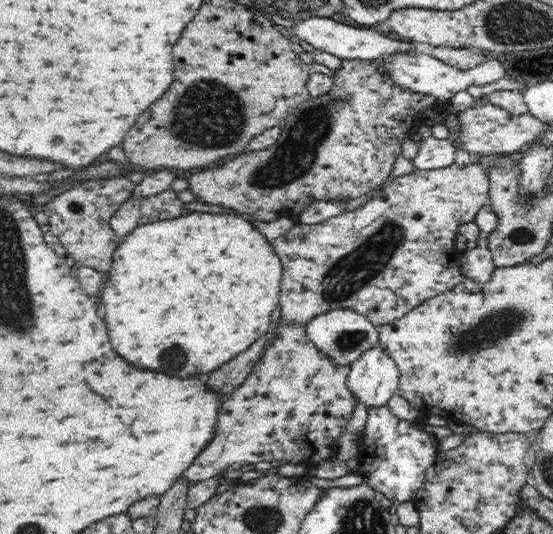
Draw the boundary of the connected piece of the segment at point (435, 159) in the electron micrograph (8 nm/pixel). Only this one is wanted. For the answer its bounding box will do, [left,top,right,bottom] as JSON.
[410,136,456,170]

